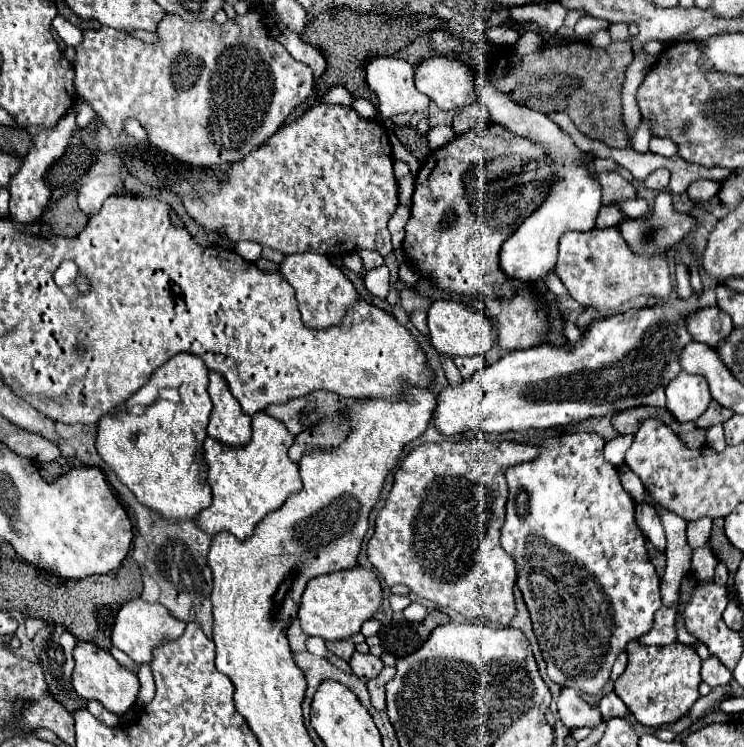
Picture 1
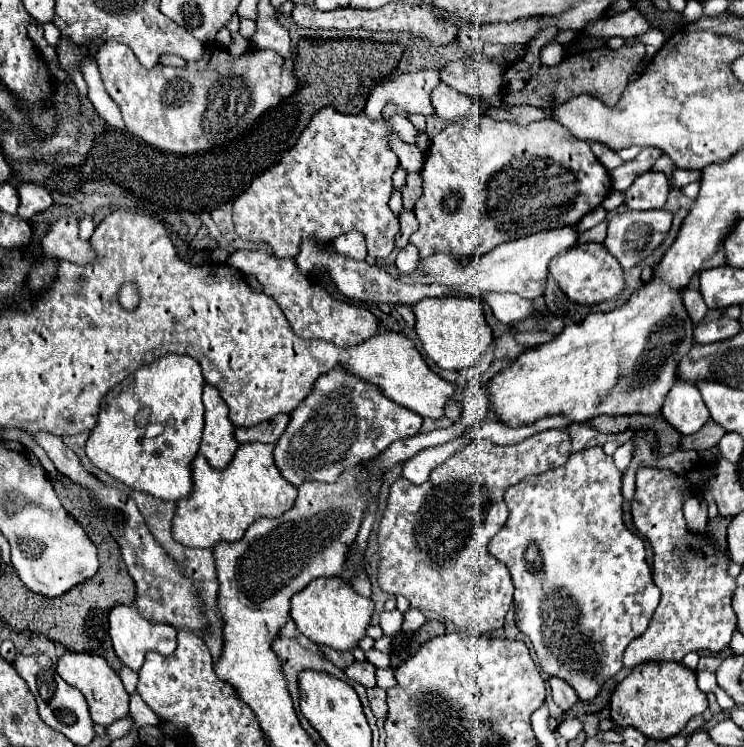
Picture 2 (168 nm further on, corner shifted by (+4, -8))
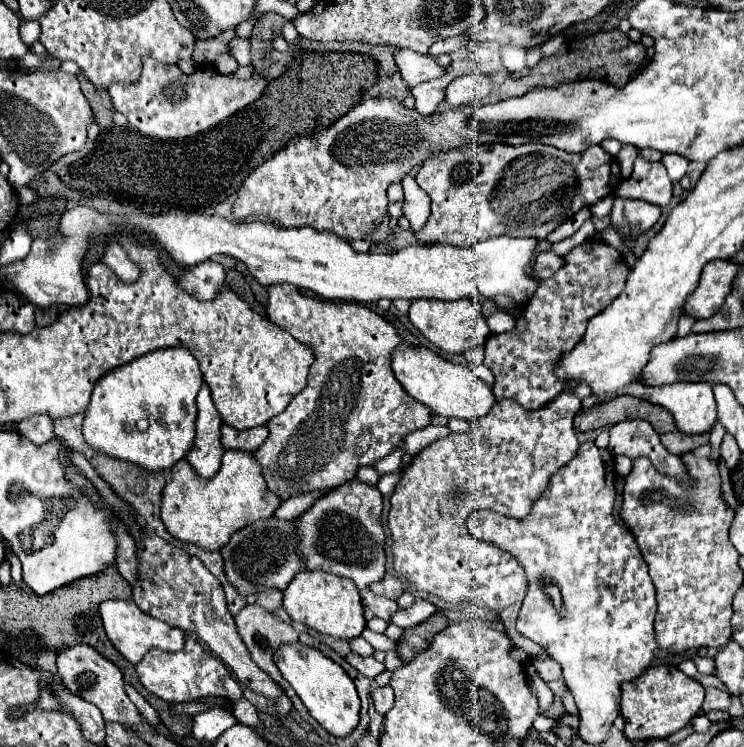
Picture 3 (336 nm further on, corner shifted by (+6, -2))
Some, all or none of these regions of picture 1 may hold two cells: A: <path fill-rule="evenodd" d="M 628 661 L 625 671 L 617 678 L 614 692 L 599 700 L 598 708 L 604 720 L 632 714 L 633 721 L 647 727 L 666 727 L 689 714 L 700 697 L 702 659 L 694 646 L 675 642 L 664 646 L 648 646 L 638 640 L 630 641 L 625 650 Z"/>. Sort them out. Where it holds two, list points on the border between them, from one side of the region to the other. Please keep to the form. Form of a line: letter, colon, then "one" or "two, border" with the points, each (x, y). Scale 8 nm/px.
A: two, border (613, 692), (621, 702), (630, 713)

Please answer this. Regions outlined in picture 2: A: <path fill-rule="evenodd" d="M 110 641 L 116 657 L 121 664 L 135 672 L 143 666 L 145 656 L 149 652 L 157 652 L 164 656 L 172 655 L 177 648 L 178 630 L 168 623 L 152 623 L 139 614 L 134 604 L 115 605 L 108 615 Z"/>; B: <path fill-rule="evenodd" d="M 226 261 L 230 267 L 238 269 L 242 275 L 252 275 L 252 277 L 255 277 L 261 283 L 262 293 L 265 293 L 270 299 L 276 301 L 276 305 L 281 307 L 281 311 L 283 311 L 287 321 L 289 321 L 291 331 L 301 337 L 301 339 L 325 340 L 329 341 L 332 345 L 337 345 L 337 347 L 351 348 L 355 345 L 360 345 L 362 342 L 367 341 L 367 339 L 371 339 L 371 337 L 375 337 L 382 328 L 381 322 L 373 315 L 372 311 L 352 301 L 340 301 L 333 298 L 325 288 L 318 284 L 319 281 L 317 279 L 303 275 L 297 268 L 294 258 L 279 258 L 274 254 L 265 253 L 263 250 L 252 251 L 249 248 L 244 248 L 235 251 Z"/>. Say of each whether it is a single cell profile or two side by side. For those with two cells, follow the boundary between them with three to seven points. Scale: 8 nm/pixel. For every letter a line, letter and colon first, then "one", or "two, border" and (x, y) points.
A: one
B: one

